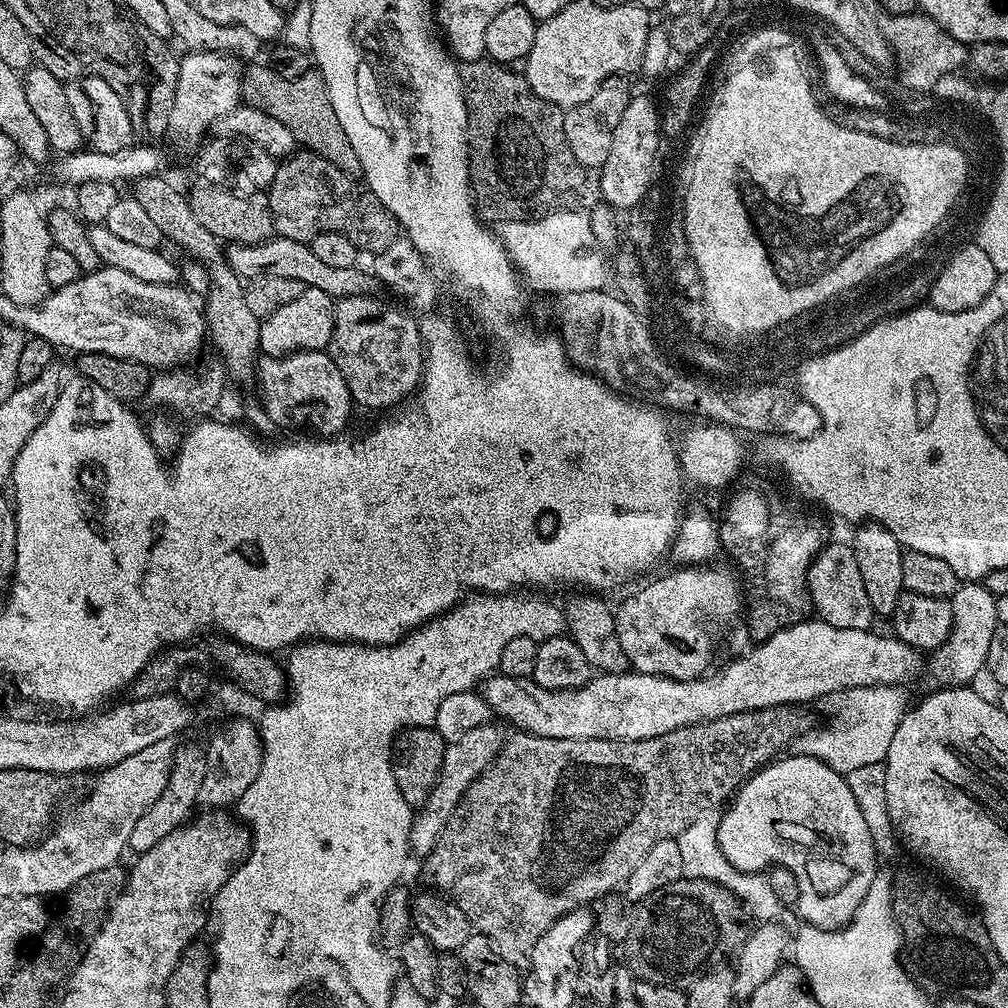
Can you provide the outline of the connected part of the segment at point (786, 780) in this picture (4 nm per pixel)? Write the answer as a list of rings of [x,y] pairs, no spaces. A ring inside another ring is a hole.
[[[793,755],[773,760],[745,780],[727,805],[728,813],[725,811],[721,815],[718,826],[720,854],[736,871],[745,874],[760,874],[773,866],[790,870],[790,874],[798,878],[801,918],[813,924],[816,930],[835,930],[849,924],[862,906],[870,890],[870,882],[874,882],[878,871],[878,857],[870,829],[847,779],[811,756]]]

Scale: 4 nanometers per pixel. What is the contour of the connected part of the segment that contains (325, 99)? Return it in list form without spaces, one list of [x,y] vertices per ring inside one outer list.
[[[253,63],[249,68],[252,69],[249,72],[247,69],[242,76],[242,100],[247,107],[262,110],[262,114],[270,114],[270,118],[278,118],[278,122],[282,122],[282,126],[294,134],[301,149],[329,160],[347,176],[356,178],[361,175],[358,154],[354,154],[354,146],[350,146],[346,130],[342,130],[338,123],[338,114],[334,114],[326,82],[318,70],[309,70],[302,74],[302,78],[283,80],[263,63]]]

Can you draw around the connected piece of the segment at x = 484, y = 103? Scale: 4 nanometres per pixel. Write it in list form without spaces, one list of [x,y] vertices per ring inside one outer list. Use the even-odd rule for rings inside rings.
[[[465,60],[459,70],[468,111],[468,183],[481,221],[534,220],[547,216],[556,192],[556,174],[566,174],[566,158],[570,158],[564,129],[565,109],[538,98],[523,74],[495,60]]]

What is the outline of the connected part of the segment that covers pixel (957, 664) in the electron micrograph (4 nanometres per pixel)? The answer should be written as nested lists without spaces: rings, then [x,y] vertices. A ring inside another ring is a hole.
[[[964,582],[950,598],[952,625],[950,634],[942,646],[931,653],[932,668],[940,686],[968,686],[981,671],[985,671],[990,654],[990,642],[998,627],[996,597],[982,582]]]

